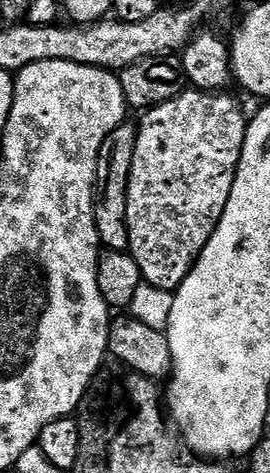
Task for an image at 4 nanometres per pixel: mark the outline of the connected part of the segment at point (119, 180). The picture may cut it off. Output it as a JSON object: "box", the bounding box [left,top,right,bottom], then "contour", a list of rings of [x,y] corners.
{"box":[95,121,139,251],"contour":[[[125,121],[105,137],[101,153],[97,157],[95,174],[95,224],[99,242],[108,251],[127,251],[129,229],[127,228],[127,206],[129,205],[129,173],[133,169],[133,149],[137,149],[139,128],[134,122]]]}

